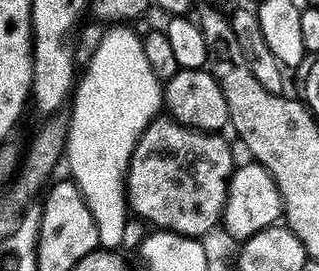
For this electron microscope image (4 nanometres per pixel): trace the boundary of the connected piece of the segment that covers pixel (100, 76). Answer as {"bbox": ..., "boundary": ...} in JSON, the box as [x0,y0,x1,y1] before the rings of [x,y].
{"bbox":[66,25,164,251],"boundary":[[[114,25],[102,39],[102,44],[94,51],[90,59],[90,68],[86,76],[81,76],[80,84],[73,98],[74,115],[69,116],[70,139],[66,143],[66,159],[72,174],[72,182],[84,193],[92,217],[96,217],[98,241],[105,250],[118,251],[126,239],[126,215],[128,216],[128,196],[126,194],[126,177],[130,174],[130,162],[138,142],[148,130],[150,124],[164,111],[164,87],[153,72],[145,56],[143,36],[137,35],[126,25]]]}

